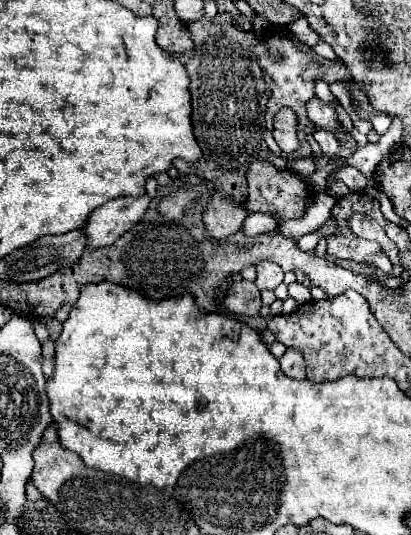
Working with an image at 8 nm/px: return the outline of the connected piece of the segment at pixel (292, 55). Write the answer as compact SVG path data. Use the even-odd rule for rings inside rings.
M281 30L281 32L269 32L265 38L259 40L257 46L251 48L251 52L253 52L257 64L259 64L259 66L271 76L271 80L275 82L275 86L273 86L273 90L271 90L271 96L269 96L269 102L267 102L267 114L265 114L265 122L267 122L265 142L267 142L269 150L271 150L273 154L277 154L277 156L281 154L277 142L275 142L273 136L271 136L271 132L273 132L273 116L279 112L279 108L289 106L289 108L293 108L293 110L297 112L297 120L299 120L299 134L297 134L297 136L299 136L299 142L301 142L299 150L297 150L291 158L307 158L307 156L311 156L311 146L309 146L309 142L307 142L305 138L315 134L315 124L307 118L307 102L313 98L313 88L315 88L315 82L317 82L319 78L325 80L325 82L329 82L329 84L331 84L331 82L337 82L337 80L349 82L351 76L349 76L345 64L343 64L341 60L325 60L325 58L321 58L321 56L317 56L317 54L313 54L313 52L303 52L303 50L299 50L299 48L287 38L287 34L285 34L283 30Z

